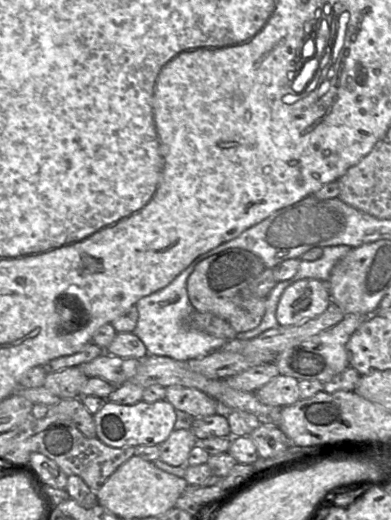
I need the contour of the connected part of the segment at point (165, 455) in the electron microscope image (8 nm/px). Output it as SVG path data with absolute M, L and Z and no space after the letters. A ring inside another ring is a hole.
M191 428L174 429L169 437L159 445L159 460L175 467L185 466L190 451L198 442Z

